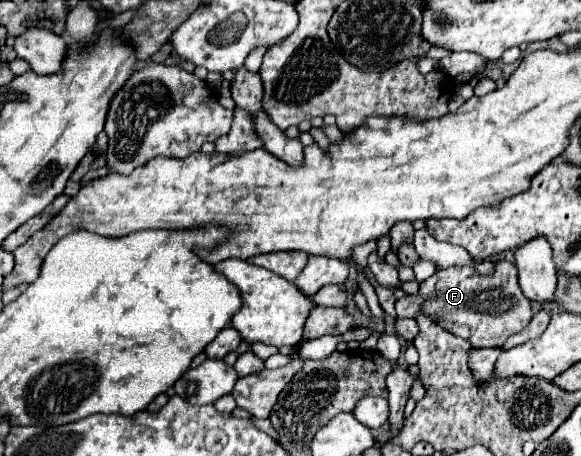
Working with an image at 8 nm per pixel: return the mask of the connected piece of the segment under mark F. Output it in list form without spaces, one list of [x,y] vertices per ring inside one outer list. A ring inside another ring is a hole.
[[[506,260],[496,262],[496,270],[488,276],[478,274],[470,266],[454,266],[432,274],[428,280],[420,282],[418,294],[396,300],[396,314],[400,318],[414,318],[418,310],[428,312],[432,320],[444,324],[450,332],[468,338],[474,348],[502,346],[510,336],[522,332],[534,314],[532,302],[518,286],[516,266]]]

